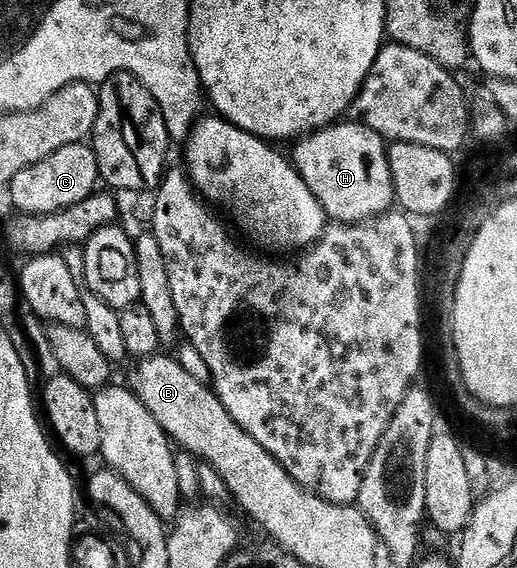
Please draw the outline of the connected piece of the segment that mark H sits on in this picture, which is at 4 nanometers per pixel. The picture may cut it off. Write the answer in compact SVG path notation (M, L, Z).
M340 121L322 131L313 131L294 144L293 162L299 176L309 185L313 197L323 207L328 220L337 223L365 223L374 221L378 215L388 214L395 203L395 182L391 162L387 156L388 140L358 121Z

